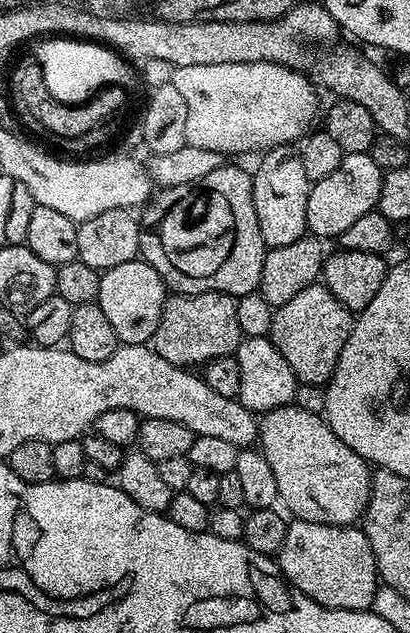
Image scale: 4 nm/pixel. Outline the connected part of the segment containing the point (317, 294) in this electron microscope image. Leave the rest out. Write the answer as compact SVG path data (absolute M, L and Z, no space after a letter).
M317 281L302 289L302 293L295 295L291 301L286 301L286 305L273 310L267 338L271 339L278 353L286 357L300 383L324 385L338 365L338 357L350 337L353 322L353 312L344 307L323 282Z

